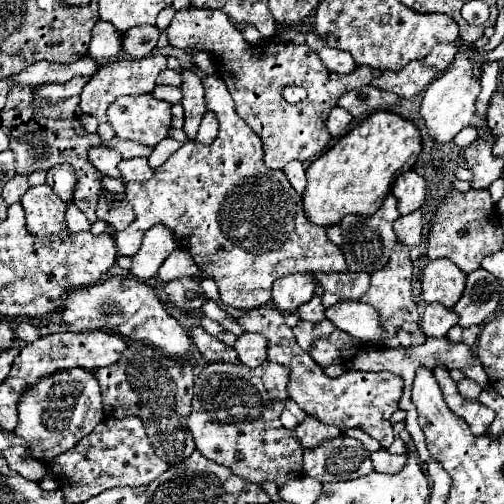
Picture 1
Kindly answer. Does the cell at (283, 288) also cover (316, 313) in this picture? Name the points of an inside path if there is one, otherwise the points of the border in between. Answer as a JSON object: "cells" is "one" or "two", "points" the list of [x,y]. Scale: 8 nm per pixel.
{"cells":"two","points":[[297,312],[298,307],[300,305],[303,305],[304,303],[310,301],[310,299],[314,296],[314,291],[316,291],[316,289],[319,286]]}

